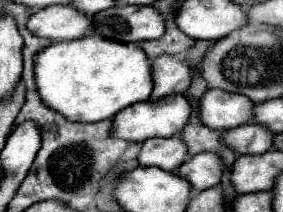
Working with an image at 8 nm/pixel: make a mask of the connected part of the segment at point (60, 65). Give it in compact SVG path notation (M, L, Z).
M99 33L83 37L79 41L59 41L35 55L35 83L41 99L61 115L71 121L97 123L111 119L121 109L147 101L153 93L153 69L145 51L137 43L115 43L113 39L103 39Z

